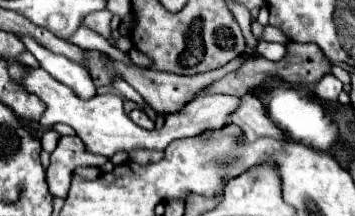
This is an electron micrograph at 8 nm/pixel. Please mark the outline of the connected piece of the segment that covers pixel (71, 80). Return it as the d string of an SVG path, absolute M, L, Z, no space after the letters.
M25 36L21 38L23 44L27 46L27 50L39 60L41 68L47 70L55 80L59 80L61 84L69 86L79 98L83 100L89 100L93 98L95 92L95 84L93 84L93 78L89 72L85 72L85 68L81 68L79 64L73 64L69 58L65 56L57 56L53 52L49 52L47 48L39 46L33 38Z

